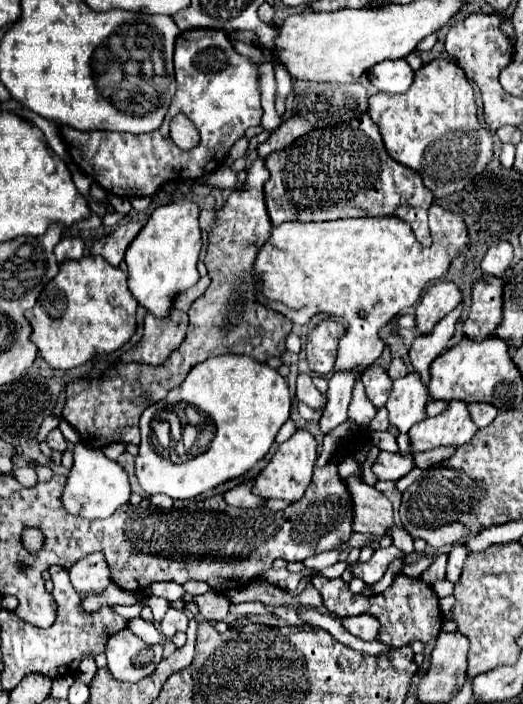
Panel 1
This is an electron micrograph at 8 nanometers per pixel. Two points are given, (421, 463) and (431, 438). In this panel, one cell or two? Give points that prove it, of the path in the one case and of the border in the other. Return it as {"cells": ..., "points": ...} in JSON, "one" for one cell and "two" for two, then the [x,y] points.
{"cells":"two","points":[[413,453],[431,451],[437,448],[456,448]]}

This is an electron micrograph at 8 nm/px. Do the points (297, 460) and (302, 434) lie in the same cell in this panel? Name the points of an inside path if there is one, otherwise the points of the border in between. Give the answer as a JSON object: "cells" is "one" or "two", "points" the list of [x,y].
{"cells":"one","points":[[301,460]]}

